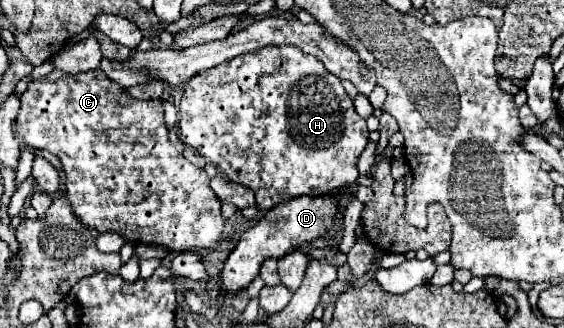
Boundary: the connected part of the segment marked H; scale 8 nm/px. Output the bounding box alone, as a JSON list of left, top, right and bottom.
[180,45,370,209]

